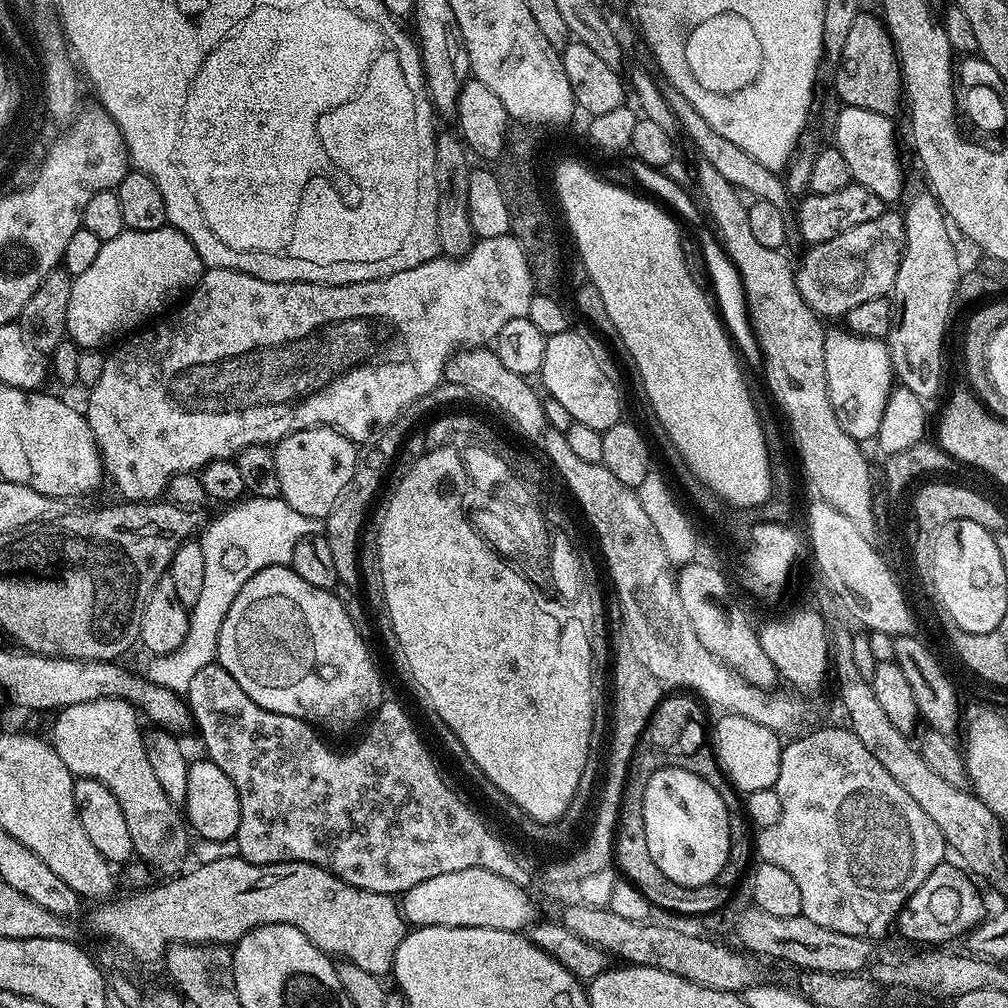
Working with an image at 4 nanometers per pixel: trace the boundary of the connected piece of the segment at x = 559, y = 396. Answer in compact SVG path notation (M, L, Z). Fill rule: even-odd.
M569 330L548 337L546 358L542 358L538 376L544 379L543 391L548 391L564 407L565 414L572 416L568 418L602 434L610 426L621 423L620 384L612 373L605 349L587 331L584 332Z

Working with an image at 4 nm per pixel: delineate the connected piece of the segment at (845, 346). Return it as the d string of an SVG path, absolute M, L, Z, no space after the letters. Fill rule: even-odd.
M829 327L824 333L830 406L834 406L834 414L850 438L858 442L871 441L878 430L878 422L882 422L882 410L886 410L888 395L894 387L888 345L884 340L875 340L873 336L854 336L840 328Z

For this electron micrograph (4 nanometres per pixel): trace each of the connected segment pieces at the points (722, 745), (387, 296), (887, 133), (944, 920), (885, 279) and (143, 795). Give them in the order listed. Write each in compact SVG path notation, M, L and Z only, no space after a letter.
M727 714L719 718L721 720L712 728L712 752L725 778L737 788L733 789L737 793L747 794L754 790L775 788L780 769L781 737L758 722L750 722L750 718Z
M511 234L477 239L471 250L459 259L440 254L436 259L422 262L410 270L398 270L398 274L390 274L381 280L357 284L270 282L236 269L208 268L201 276L200 283L187 293L173 320L157 319L151 326L129 335L125 344L118 345L112 353L109 351L105 355L102 378L98 378L98 386L87 393L86 407L88 425L104 460L104 471L116 483L125 501L156 502L165 495L171 479L180 473L199 473L212 460L231 460L239 456L243 448L255 444L275 446L282 438L307 428L333 428L357 446L371 444L398 417L405 415L415 400L430 394L441 384L446 365L458 350L491 345L498 330L502 330L510 318L528 315L533 295L532 267L528 265L528 254Z
M861 108L839 109L836 116L836 140L834 147L846 158L846 166L850 166L850 174L855 183L866 186L885 205L892 206L904 192L904 172L900 169L900 152L896 149L896 128L889 117L882 112L862 110Z
M951 862L939 864L926 882L914 890L899 916L895 927L908 940L922 946L944 946L947 940L959 941L961 937L972 931L981 920L985 919L984 900L976 889L977 881L963 867L955 868Z
M885 210L881 216L870 222L862 222L834 238L821 244L813 244L807 249L804 261L795 269L798 294L810 306L810 310L821 318L827 316L847 317L854 306L862 306L862 302L870 302L870 298L884 298L891 293L894 286L894 274L900 265L904 253L904 217L899 211Z
M102 698L90 702L78 702L78 706L66 706L59 709L55 716L50 743L58 758L66 762L73 777L102 782L102 786L106 786L110 794L118 798L118 806L122 806L122 818L126 818L126 826L130 830L133 853L147 864L149 869L156 871L157 868L158 871L165 872L165 877L175 877L185 867L183 864L188 856L190 832L186 827L185 817L178 811L177 805L172 804L170 798L166 798L158 778L154 778L154 770L150 770L150 762L146 758L144 749L144 732L136 721L138 719L136 709L125 700Z

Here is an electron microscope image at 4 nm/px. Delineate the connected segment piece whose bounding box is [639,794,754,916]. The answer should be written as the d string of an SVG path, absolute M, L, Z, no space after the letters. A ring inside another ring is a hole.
M732 794L732 796L729 795L727 797L727 801L732 837L730 838L728 865L724 867L724 875L720 877L717 883L707 884L701 888L678 886L678 882L670 882L669 880L660 880L660 884L656 884L656 880L652 880L652 884L648 884L648 880L640 880L639 890L649 901L653 909L658 910L658 908L661 908L664 912L677 912L680 916L708 916L711 912L718 911L719 908L731 898L731 884L734 883L740 875L743 877L745 873L749 871L750 863L748 864L748 859L754 856L754 840L751 835L748 837L750 825L747 815L745 815L746 813L741 797Z

